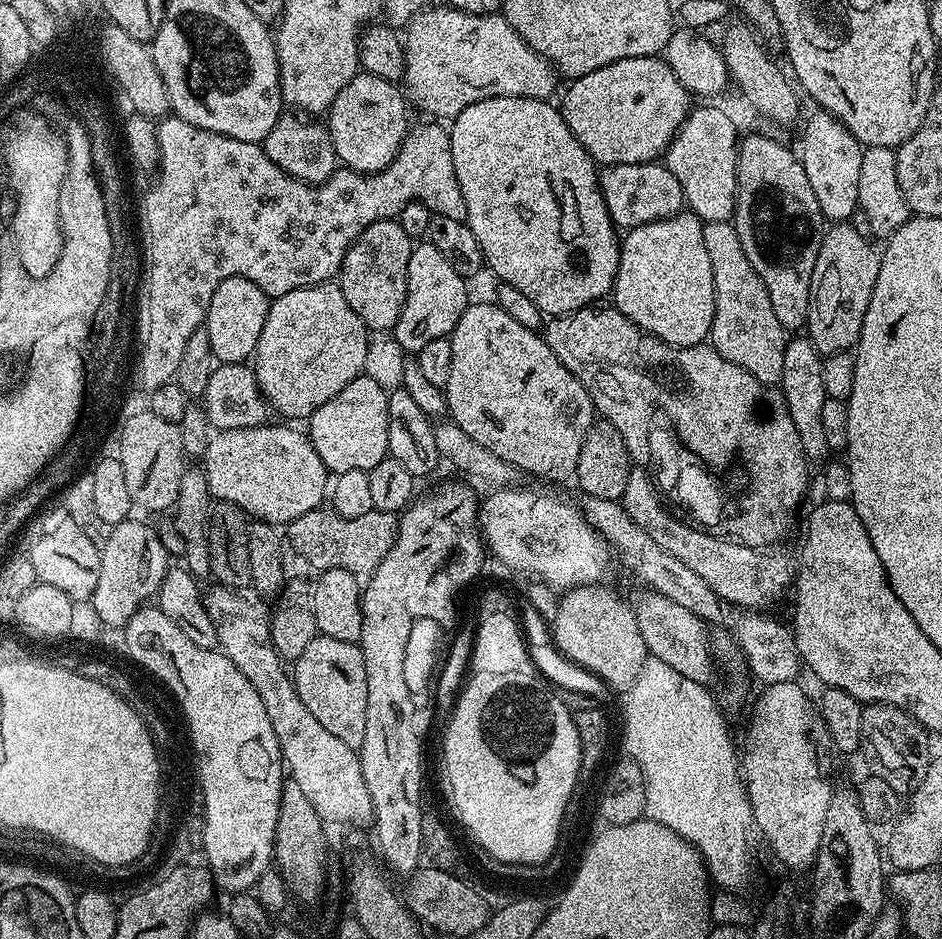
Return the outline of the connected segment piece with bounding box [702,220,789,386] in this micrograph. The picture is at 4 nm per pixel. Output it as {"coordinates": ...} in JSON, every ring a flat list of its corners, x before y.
{"coordinates":[[723,220,705,224,702,238,706,241,706,251,710,253,710,270,714,270,711,347,716,348,726,362,734,362,734,366,754,374,758,382,779,385,782,358,786,358,789,337,774,314,770,294,766,294,766,286,762,278,758,278,758,270,750,266,750,258,746,258,746,250,742,250,735,223]]}

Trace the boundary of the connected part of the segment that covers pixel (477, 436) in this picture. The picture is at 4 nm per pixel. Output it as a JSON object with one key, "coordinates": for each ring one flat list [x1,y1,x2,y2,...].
{"coordinates":[[472,302,462,318,458,318,458,326,454,326,450,339,454,359,450,362,450,382,443,390,451,423,466,430,478,446,486,446,490,454,498,454,498,458,510,462,521,473,529,472,544,480,571,481,576,475,583,439,594,421,594,409,582,382,558,362,543,335,514,322,514,318,494,302]]}

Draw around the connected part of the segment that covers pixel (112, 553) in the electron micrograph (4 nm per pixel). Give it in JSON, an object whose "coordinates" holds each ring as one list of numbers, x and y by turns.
{"coordinates":[[129,518,113,525,109,529,109,536,105,544,101,545,100,553,100,570,98,576,98,586,90,601,92,610,97,613,103,625,107,627,117,626,122,628,127,624,137,609,139,609,151,595,152,597,159,591,162,578,170,567,170,554,164,545,163,537,150,528,146,523,136,520,137,518]]}

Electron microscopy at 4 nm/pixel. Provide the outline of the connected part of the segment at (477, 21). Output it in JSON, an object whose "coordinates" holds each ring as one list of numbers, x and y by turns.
{"coordinates":[[447,6,430,7,423,12,417,13,411,21,409,21,406,31,402,36,404,42,404,78,403,87,406,89,406,96,413,105,417,104,424,112,429,112,429,117,444,118,440,116,448,116,454,118,458,114,462,114,462,110,466,110,466,106,470,106,479,100,486,98,494,98,495,96,517,96,518,98,534,98,535,100,548,100,551,92,556,88,556,80,558,81,558,73,553,68,552,63,548,61,547,56,539,56,534,49,529,46,523,38,518,34,518,30,514,30,514,26,510,26,510,22,506,22,503,14,470,14,463,12,457,8,449,8]]}

